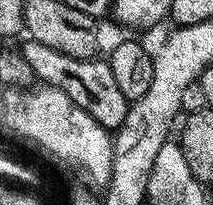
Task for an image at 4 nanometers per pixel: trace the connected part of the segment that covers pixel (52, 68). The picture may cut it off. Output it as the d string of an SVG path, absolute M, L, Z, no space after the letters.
M31 39L25 42L22 52L36 79L70 95L70 99L74 99L74 103L78 103L78 107L82 107L82 111L89 113L104 129L116 131L120 128L126 119L130 103L122 95L122 91L118 91L118 83L114 83L114 71L110 71L107 60L71 58L43 43Z

